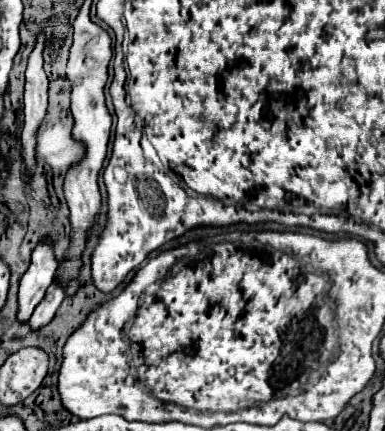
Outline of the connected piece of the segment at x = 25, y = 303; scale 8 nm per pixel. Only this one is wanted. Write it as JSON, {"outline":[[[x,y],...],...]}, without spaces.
{"outline":[[[42,239],[32,253],[32,263],[20,281],[18,291],[18,313],[16,319],[20,323],[28,323],[34,307],[42,301],[48,285],[54,281],[54,269],[58,269],[58,261],[52,253],[52,243]]]}

